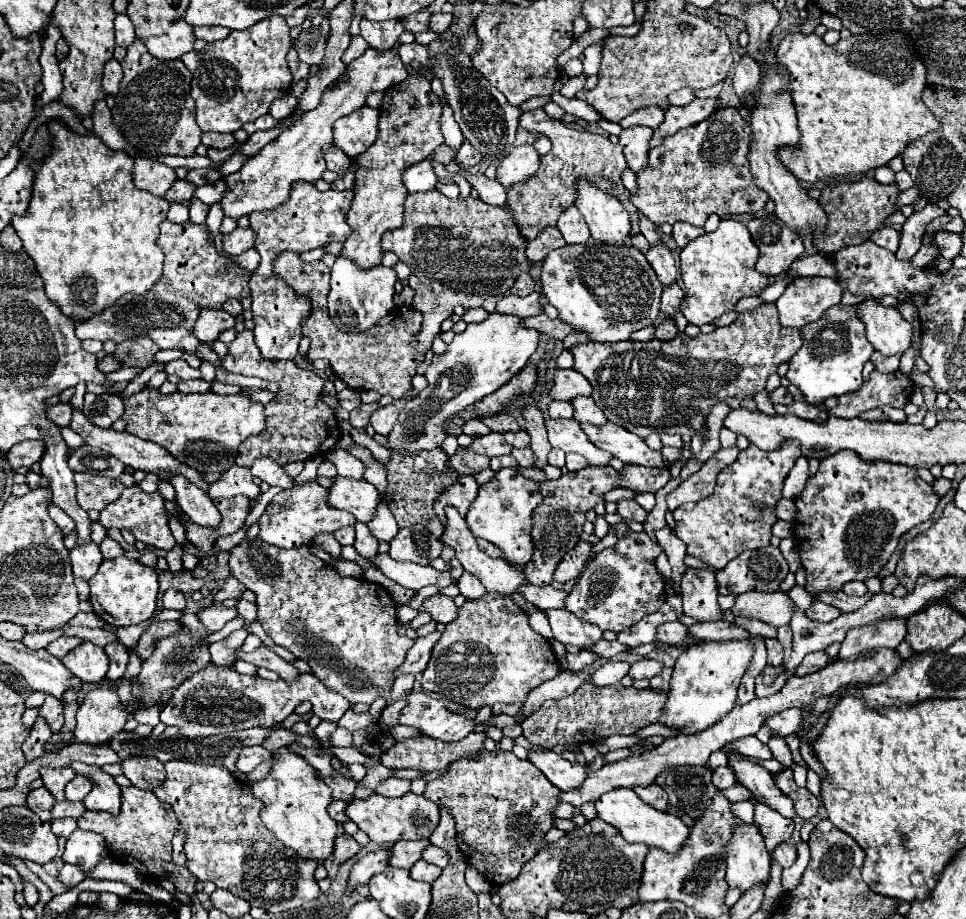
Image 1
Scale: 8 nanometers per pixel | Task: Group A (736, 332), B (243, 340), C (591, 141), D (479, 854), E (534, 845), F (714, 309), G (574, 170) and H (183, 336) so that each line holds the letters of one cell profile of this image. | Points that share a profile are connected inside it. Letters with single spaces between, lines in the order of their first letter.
A
B
C G
D E
F
H

